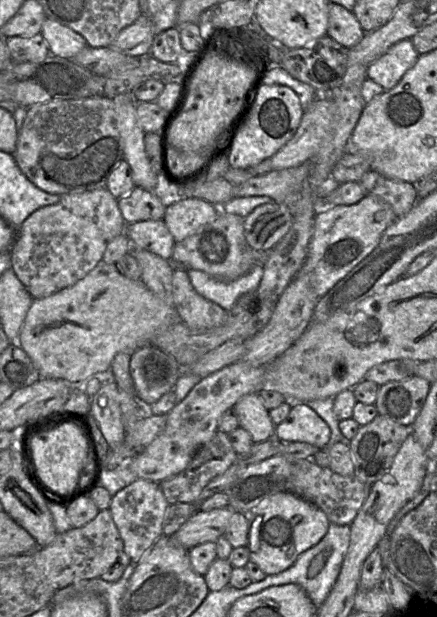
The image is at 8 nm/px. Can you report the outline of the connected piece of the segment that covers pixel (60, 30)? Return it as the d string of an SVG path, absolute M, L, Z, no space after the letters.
M49 17L44 20L41 33L48 43L50 54L55 56L73 59L88 46L82 35Z

